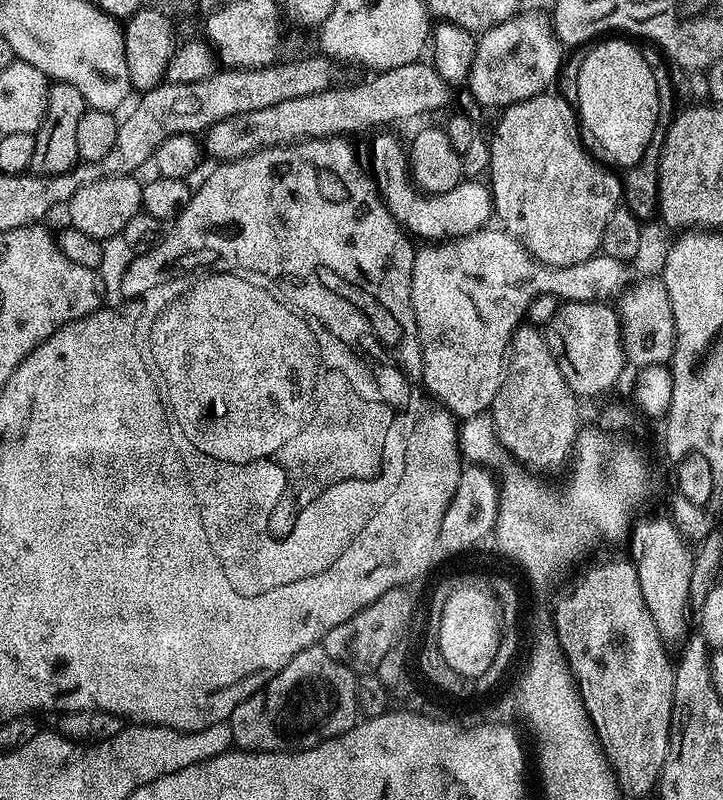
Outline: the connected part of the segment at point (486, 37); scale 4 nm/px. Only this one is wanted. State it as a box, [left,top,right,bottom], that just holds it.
[466,11,562,110]

